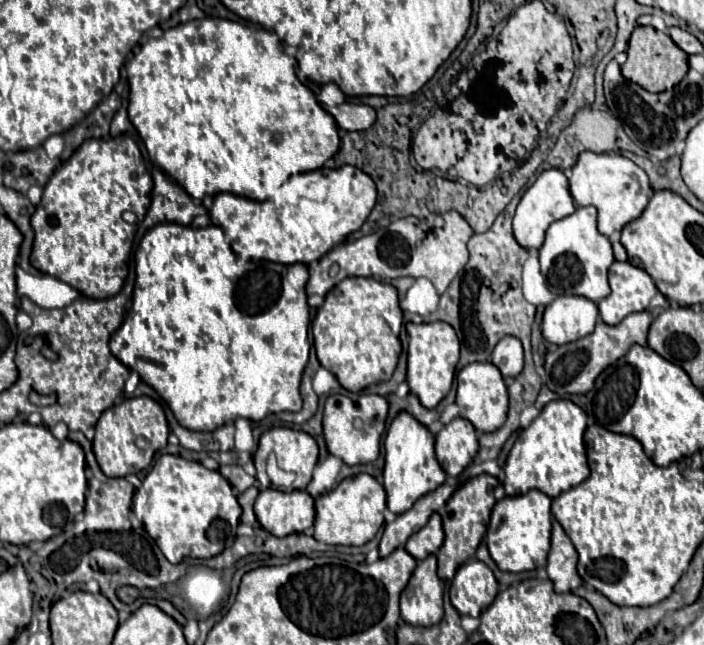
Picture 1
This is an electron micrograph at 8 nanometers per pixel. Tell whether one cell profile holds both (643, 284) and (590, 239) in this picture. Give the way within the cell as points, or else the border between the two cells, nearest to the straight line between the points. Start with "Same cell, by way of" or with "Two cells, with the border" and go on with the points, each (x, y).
Two cells, with the border (597, 303), (601, 301), (601, 299), (607, 297), (609, 293), (611, 293), (611, 288), (608, 280), (609, 267), (611, 267), (611, 265), (616, 260)

